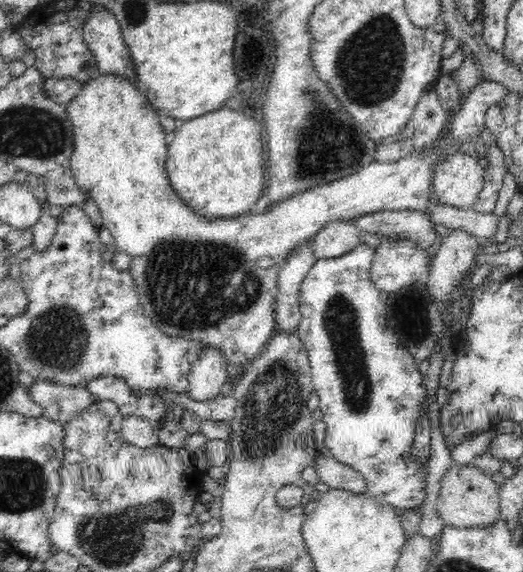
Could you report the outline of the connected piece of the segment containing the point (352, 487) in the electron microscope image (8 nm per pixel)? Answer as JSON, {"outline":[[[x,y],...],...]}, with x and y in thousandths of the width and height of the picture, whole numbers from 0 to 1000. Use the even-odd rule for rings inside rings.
{"outline":[[[608,792],[597,816],[602,818],[610,839],[629,848],[631,853],[663,857],[675,864],[702,860],[700,841],[686,823],[644,808],[635,797],[620,799]]]}

